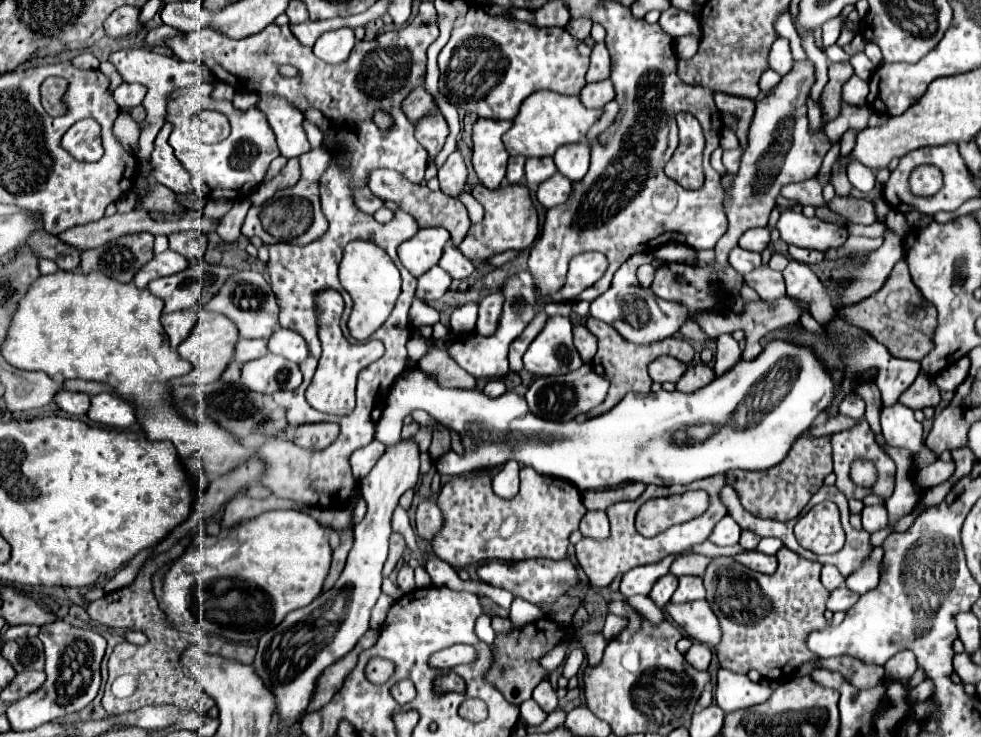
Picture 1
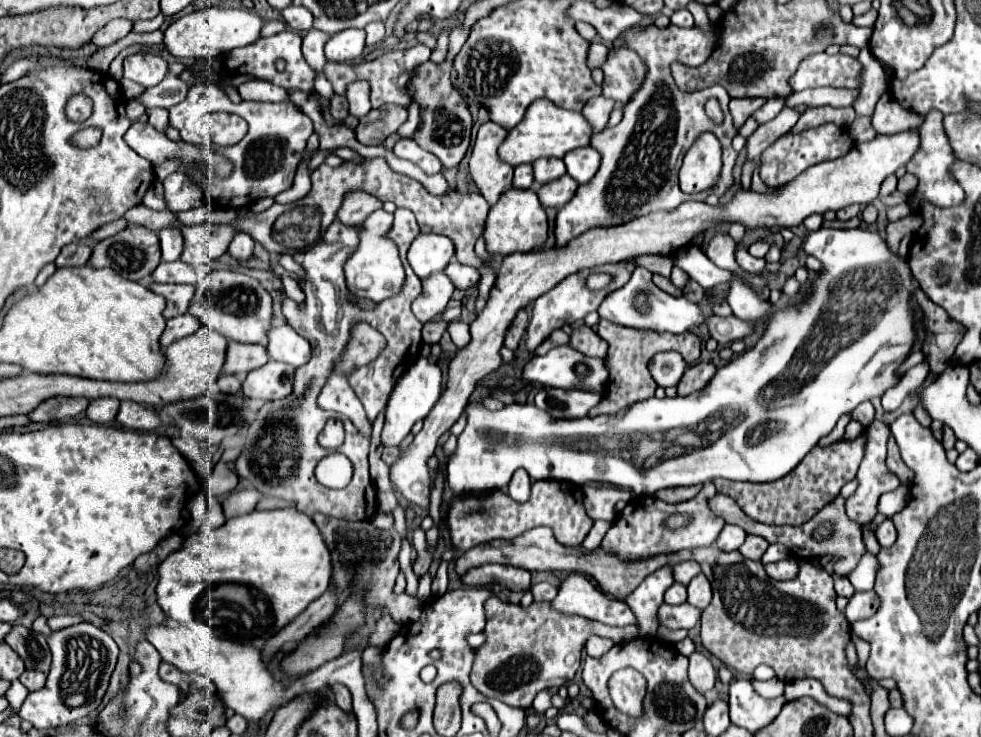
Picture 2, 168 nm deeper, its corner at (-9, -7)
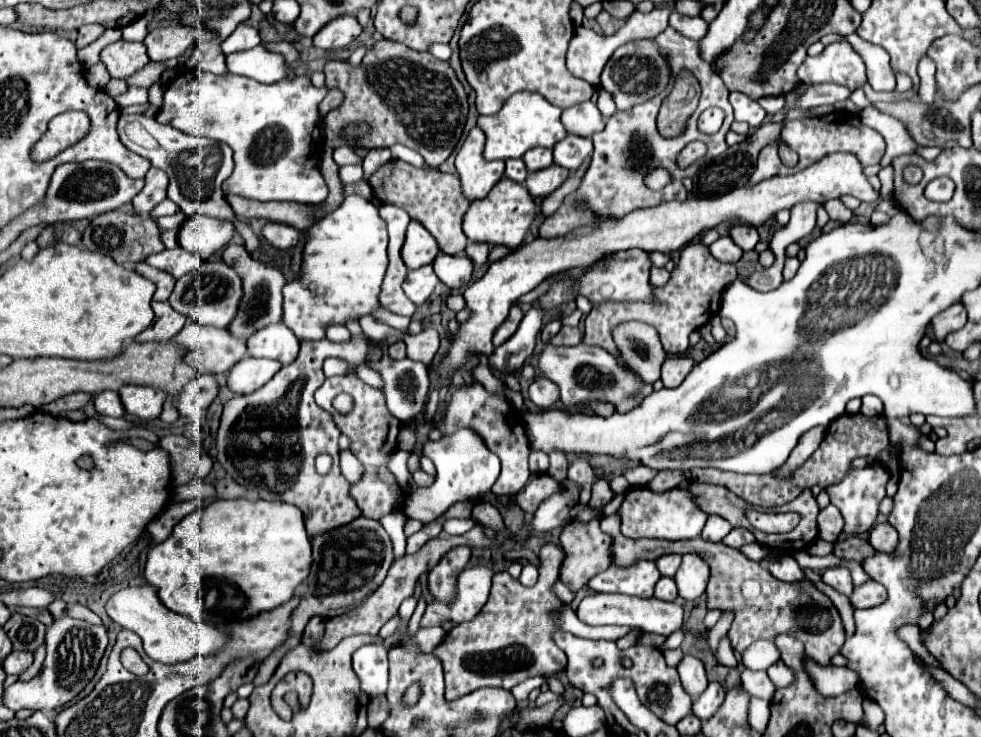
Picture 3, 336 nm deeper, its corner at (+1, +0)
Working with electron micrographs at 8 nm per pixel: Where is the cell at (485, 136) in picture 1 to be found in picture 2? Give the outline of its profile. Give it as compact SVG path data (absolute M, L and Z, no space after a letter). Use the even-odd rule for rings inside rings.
M492 121L478 129L478 139L470 157L470 175L482 197L494 205L500 195L512 187L512 167L498 157L498 147L508 137L508 131Z

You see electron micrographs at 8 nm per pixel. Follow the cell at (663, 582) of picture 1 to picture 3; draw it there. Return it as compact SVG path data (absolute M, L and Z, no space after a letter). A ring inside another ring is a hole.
M660 578L654 590L654 596L658 600L666 600L666 602L674 602L678 598L678 590L676 590L676 582L672 578Z

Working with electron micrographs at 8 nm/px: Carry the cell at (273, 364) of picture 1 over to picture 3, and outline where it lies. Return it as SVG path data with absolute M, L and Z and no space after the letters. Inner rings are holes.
M242 358L232 366L228 374L228 388L236 394L250 394L262 388L276 372L280 364L268 358Z

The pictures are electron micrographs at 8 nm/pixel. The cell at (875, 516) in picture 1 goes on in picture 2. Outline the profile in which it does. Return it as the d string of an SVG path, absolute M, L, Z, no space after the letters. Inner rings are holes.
M886 519L884 523L876 527L876 539L882 547L890 547L896 541L896 529L894 529L892 519Z

